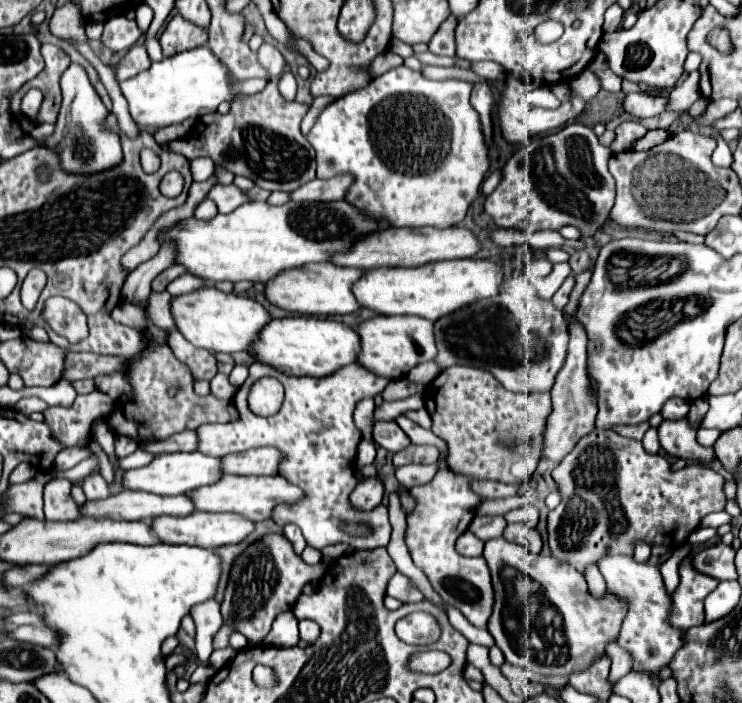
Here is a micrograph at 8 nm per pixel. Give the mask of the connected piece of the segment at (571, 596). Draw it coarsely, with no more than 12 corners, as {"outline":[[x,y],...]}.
{"outline":[[487,540],[487,630],[509,664],[569,676],[627,600],[565,560]]}

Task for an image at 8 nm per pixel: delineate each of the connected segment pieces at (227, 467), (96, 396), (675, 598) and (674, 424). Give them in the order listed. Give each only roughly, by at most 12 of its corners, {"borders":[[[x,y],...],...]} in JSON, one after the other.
{"borders":[[[255,448],[221,458],[227,474],[273,476],[281,452]],[[95,390],[71,408],[49,406],[45,424],[65,448],[91,442],[91,422],[115,402]],[[693,556],[679,564],[671,594],[675,628],[705,622],[703,600],[719,580],[697,572]],[[687,418],[663,420],[661,448],[675,458],[705,464],[713,448],[695,442]]]}

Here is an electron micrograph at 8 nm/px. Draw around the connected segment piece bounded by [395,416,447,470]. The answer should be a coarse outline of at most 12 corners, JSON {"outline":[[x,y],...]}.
{"outline":[[405,416],[395,422],[413,444],[439,448],[439,470],[447,468],[447,444]]}

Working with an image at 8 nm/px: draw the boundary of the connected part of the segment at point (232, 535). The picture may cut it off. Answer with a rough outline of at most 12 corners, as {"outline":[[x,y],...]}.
{"outline":[[235,514],[157,516],[151,532],[165,544],[235,544],[255,524]]}

